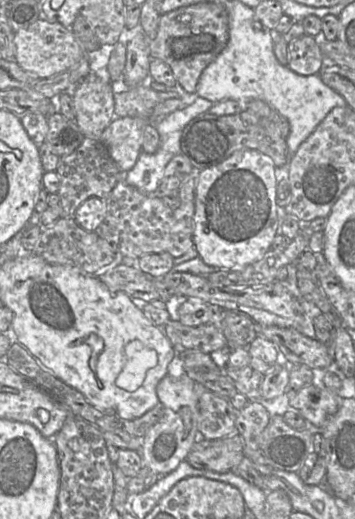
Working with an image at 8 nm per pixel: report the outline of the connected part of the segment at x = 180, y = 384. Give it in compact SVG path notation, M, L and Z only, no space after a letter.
M185 372L180 378L166 375L156 387L159 404L163 407L163 417L148 431L142 441L139 451L142 467L149 468L159 475L166 475L190 453L194 444L203 439L198 435L200 395L206 391L193 381Z

